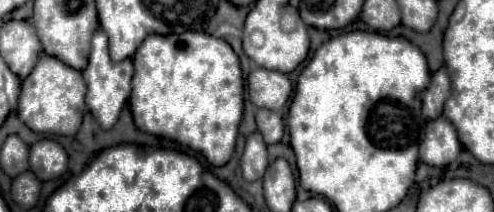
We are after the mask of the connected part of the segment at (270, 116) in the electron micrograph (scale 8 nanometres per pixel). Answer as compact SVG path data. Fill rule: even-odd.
M260 108L258 114L256 114L256 124L258 124L258 130L264 136L266 144L276 144L276 142L282 140L284 124L282 124L282 118L280 118L278 112Z

